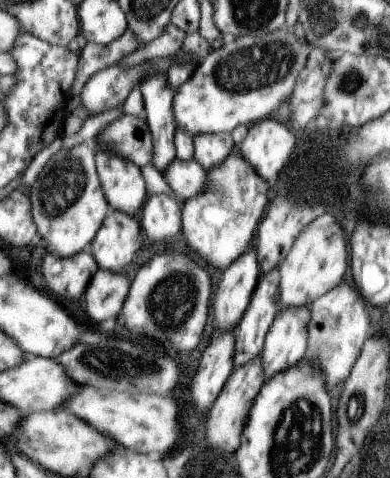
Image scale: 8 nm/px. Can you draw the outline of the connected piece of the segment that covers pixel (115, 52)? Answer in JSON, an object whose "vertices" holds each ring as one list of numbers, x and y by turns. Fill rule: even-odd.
{"vertices":[[128,27,108,44,86,43,77,56,78,64,71,84,71,95,79,94,84,83,95,72,114,64,114,61,127,51,141,49,144,45]]}

